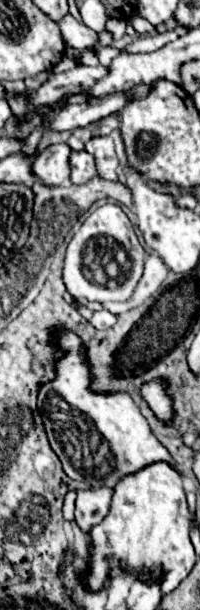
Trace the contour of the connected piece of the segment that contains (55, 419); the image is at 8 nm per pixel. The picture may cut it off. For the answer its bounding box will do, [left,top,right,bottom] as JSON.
[38,326,176,488]

